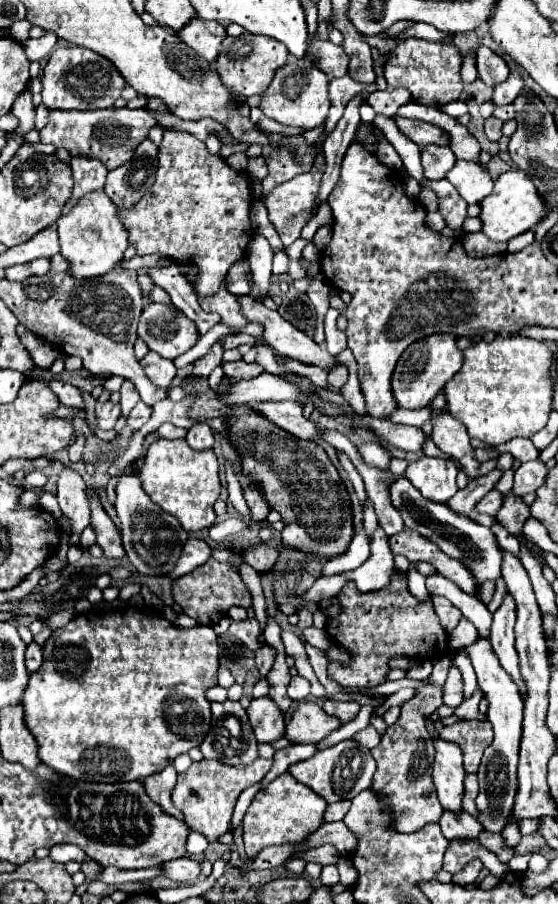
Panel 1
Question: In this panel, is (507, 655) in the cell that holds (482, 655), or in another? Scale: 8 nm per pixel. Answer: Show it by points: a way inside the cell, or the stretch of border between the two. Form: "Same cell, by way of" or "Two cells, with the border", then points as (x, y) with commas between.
Two cells, with the border (490, 638), (492, 650), (495, 651), (496, 658), (499, 658), (500, 666), (510, 675), (512, 682), (516, 683), (520, 698), (524, 702)

